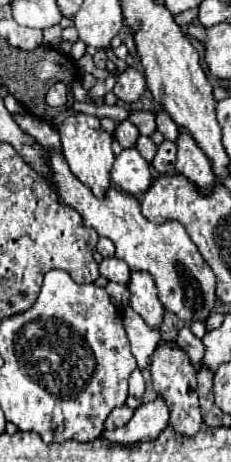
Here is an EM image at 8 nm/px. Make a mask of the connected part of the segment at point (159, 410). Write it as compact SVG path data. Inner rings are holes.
M158 396L154 402L138 406L134 418L116 430L104 430L102 438L112 444L138 444L144 440L154 440L168 426L168 406Z

